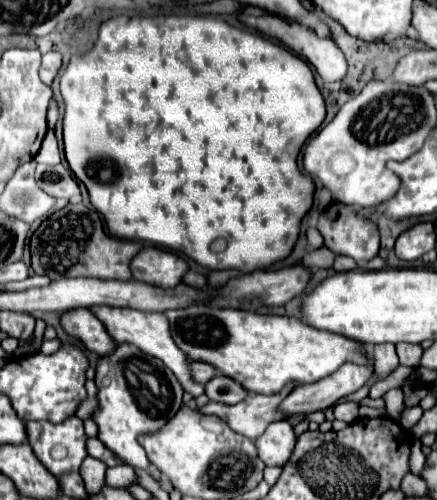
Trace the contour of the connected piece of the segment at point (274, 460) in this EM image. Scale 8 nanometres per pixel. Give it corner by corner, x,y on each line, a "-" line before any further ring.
278,420
268,424
262,436
254,440
258,456
266,466
284,466
294,448
296,436
288,420

